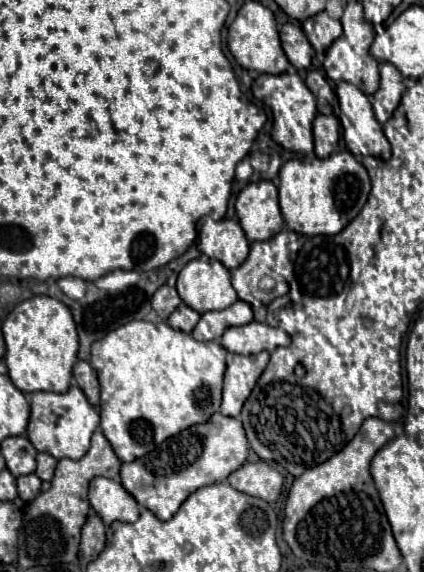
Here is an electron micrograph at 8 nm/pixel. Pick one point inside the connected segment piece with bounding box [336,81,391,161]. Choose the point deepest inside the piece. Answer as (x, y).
(362, 134)

